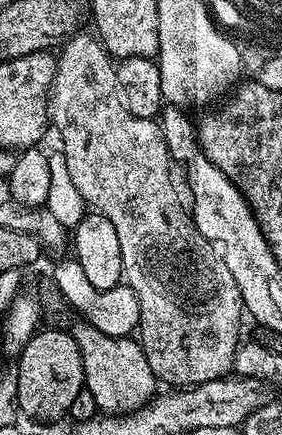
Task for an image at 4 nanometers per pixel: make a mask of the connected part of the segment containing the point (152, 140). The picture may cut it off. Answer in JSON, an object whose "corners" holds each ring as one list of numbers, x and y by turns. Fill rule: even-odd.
{"corners":[[75,33,61,43,62,55,60,53,57,55,54,67,54,83,50,86,50,122,53,129,54,126,58,129,58,138,62,141,60,150,67,158,68,174,77,191,80,192,80,196,83,197,85,205,93,213,103,214,108,220,108,224,112,224,112,228,116,228,116,236,120,240,122,276,125,285,130,286,132,292,136,292,136,300,140,300,140,320,136,331,137,341,141,342,144,356,159,383,171,382,171,387,189,388,204,384,208,380,225,378,234,369,234,353,237,352,240,345,238,329,242,326,242,318,244,319,240,288,236,288,236,280,232,280,232,272,228,272,228,268,222,263,218,253,210,246,210,242,204,240,204,236,200,236,200,232,194,227,193,220,190,219,183,199,179,198,178,193,172,188,170,157,164,144,161,125,153,118,137,118,132,116,132,112,128,112,128,108,120,96,120,84,116,84,115,63,93,33,82,33]]}

